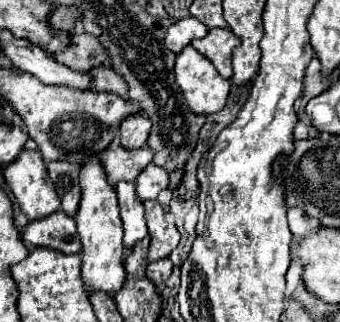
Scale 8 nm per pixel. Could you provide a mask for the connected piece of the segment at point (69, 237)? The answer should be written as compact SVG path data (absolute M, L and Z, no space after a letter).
M62 211L38 221L30 221L26 229L22 229L22 241L26 247L48 247L66 255L80 253L76 223Z

